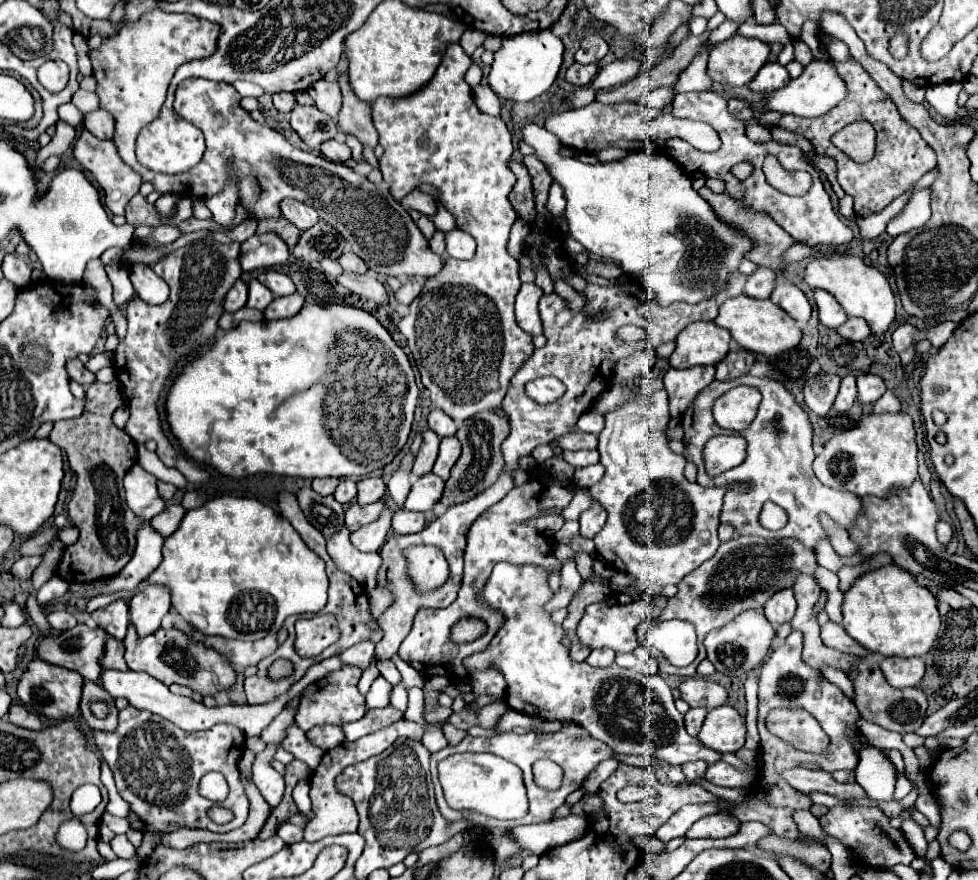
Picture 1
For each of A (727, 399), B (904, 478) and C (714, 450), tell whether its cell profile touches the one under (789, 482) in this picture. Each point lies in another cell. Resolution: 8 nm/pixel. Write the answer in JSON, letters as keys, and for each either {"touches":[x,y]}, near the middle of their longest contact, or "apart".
{"A":{"touches":[759,403]},"B":{"touches":[827,485]},"C":{"touches":[727,469]}}

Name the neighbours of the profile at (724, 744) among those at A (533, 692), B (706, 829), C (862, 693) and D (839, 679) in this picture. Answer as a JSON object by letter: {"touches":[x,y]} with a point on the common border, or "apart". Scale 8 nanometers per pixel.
{"A":{"touches":[707,745]},"B":"apart","C":"apart","D":"apart"}

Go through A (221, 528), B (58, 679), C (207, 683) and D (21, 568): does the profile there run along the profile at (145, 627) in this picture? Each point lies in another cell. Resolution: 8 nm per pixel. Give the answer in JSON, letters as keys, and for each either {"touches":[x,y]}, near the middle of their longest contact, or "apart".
{"A":{"touches":[158,585]},"B":"apart","C":{"touches":[138,634]},"D":"apart"}

